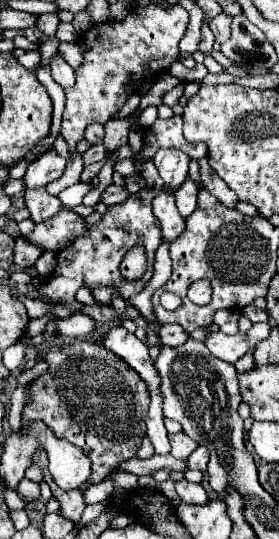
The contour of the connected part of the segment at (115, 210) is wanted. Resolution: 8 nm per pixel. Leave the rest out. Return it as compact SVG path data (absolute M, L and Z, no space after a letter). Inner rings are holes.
M141 189L133 195L129 195L123 203L119 205L111 205L107 207L103 219L95 225L87 227L87 233L83 237L77 237L71 245L67 245L63 251L57 253L57 265L51 273L51 277L45 281L45 285L39 289L39 293L43 293L49 299L55 301L63 301L71 311L81 311L81 303L75 301L75 291L79 287L89 287L89 289L97 289L97 287L117 287L123 295L133 297L135 293L141 291L141 287L151 279L153 275L153 261L155 261L155 251L161 245L161 229L159 229L159 219L153 215L151 211L151 201L157 195L157 189ZM135 245L143 245L145 253L147 253L147 271L141 279L137 279L135 283L127 281L121 271L119 271L119 263L123 259L123 255L135 247Z

